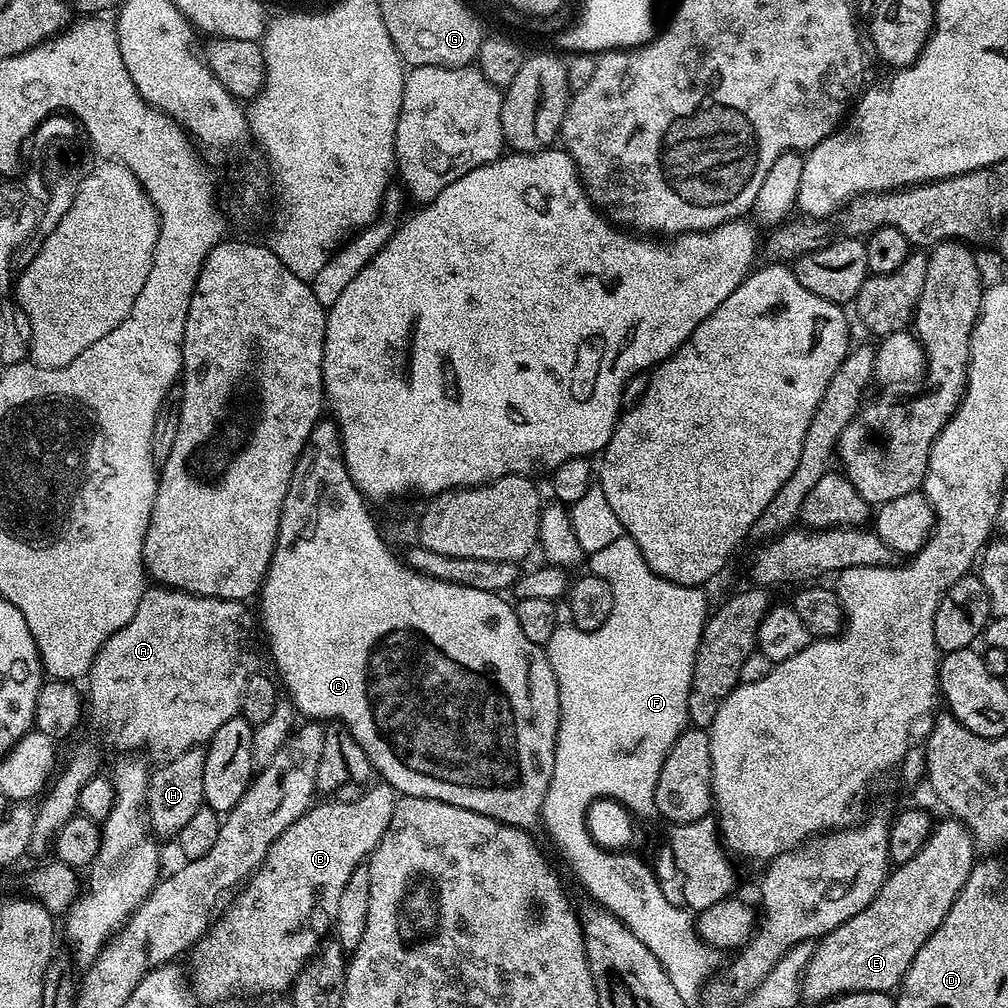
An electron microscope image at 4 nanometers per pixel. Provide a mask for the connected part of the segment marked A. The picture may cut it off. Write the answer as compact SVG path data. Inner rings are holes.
M163 586L149 587L138 602L138 610L134 610L134 618L130 618L130 622L126 622L126 626L122 626L122 630L110 634L110 638L106 638L106 642L98 650L86 677L86 683L88 683L86 696L90 701L90 716L92 712L92 720L96 723L96 732L100 735L101 742L106 747L120 752L116 754L136 754L139 753L136 752L139 748L145 748L149 756L147 759L149 761L151 761L150 759L156 760L155 762L173 760L178 758L178 754L186 754L186 750L207 745L214 730L218 730L218 726L222 726L222 722L234 718L239 713L242 690L246 686L248 677L254 672L254 668L252 668L252 624L254 628L254 620L253 617L252 620L248 617L248 612L244 608L247 607L239 600L193 596L190 592L178 592L175 588Z

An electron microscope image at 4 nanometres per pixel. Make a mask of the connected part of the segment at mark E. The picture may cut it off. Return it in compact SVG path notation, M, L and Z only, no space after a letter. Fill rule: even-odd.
M955 818L947 819L933 827L922 850L918 850L910 862L895 865L889 871L881 889L874 894L873 901L864 910L815 941L814 954L800 978L800 994L805 1001L808 999L810 1003L820 1006L825 1000L845 996L848 992L891 993L899 989L918 950L934 934L934 930L942 926L942 918L946 918L950 906L954 906L954 898L958 898L978 856L968 827Z

